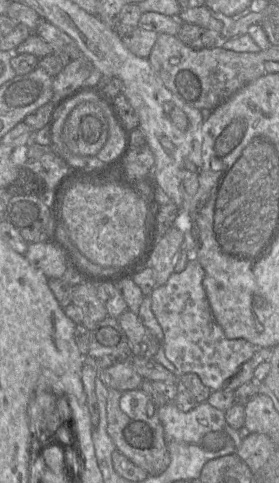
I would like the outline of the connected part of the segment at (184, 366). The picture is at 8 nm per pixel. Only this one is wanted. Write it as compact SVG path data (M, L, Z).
M190 259L180 273L172 273L167 282L156 286L151 293L152 311L160 324L164 338L162 346L167 359L180 374L195 373L211 391L220 390L223 383L254 355L257 347L245 339L228 339L221 326L216 322L203 287L205 272L197 259Z

